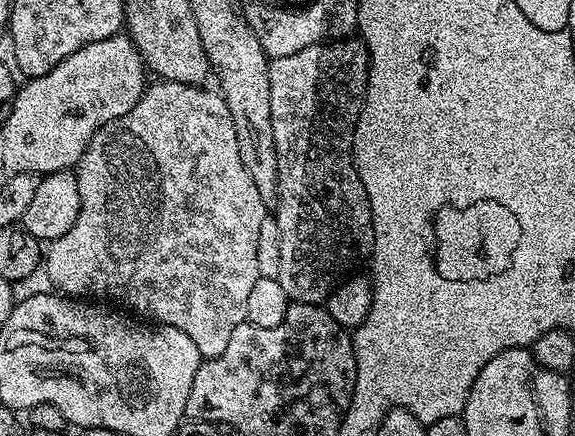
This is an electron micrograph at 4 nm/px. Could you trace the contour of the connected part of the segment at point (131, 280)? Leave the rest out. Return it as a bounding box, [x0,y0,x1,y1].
[45,80,269,360]

